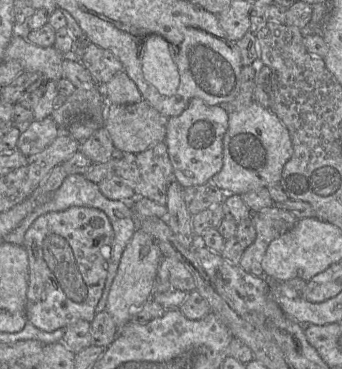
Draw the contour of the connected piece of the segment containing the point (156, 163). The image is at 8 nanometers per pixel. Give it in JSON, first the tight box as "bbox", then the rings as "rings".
{"bbox":[114,141,174,206],"rings":[[[165,141],[141,153],[116,153],[114,157],[114,174],[128,183],[136,197],[166,206],[167,188],[174,174]]]}

